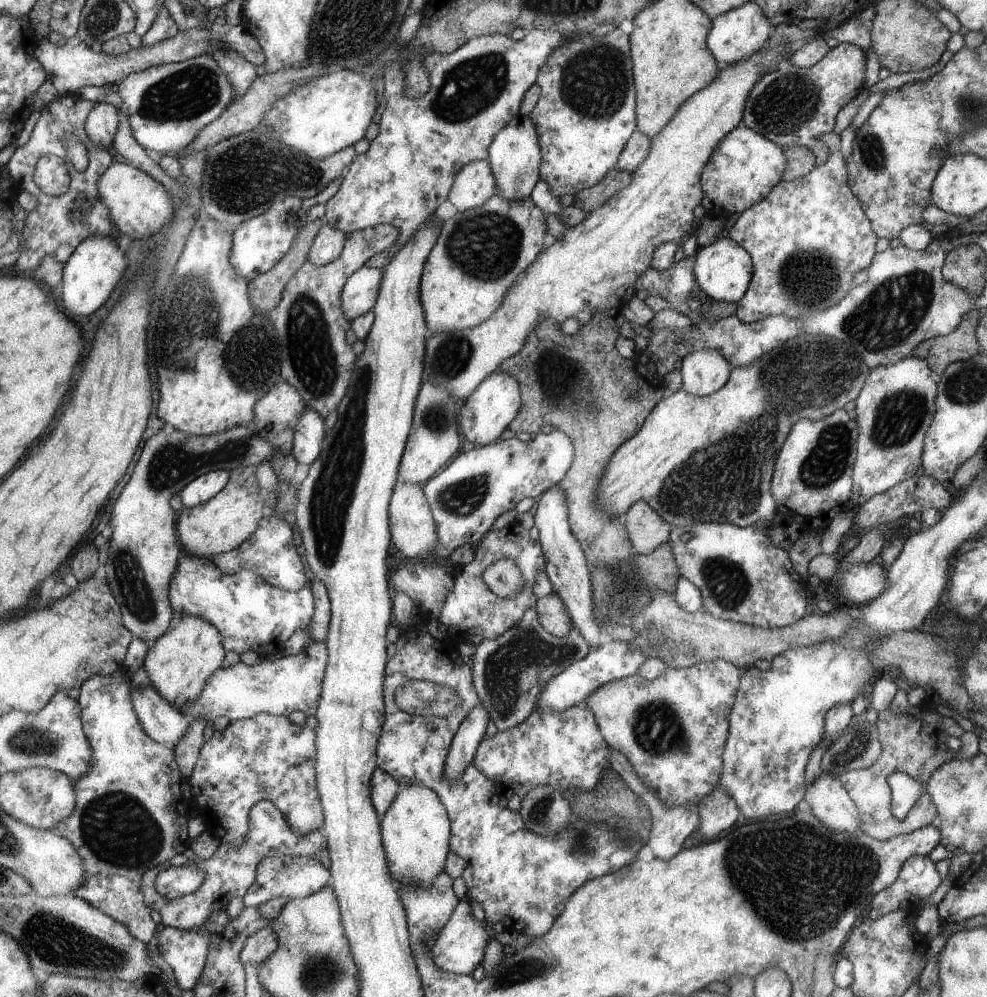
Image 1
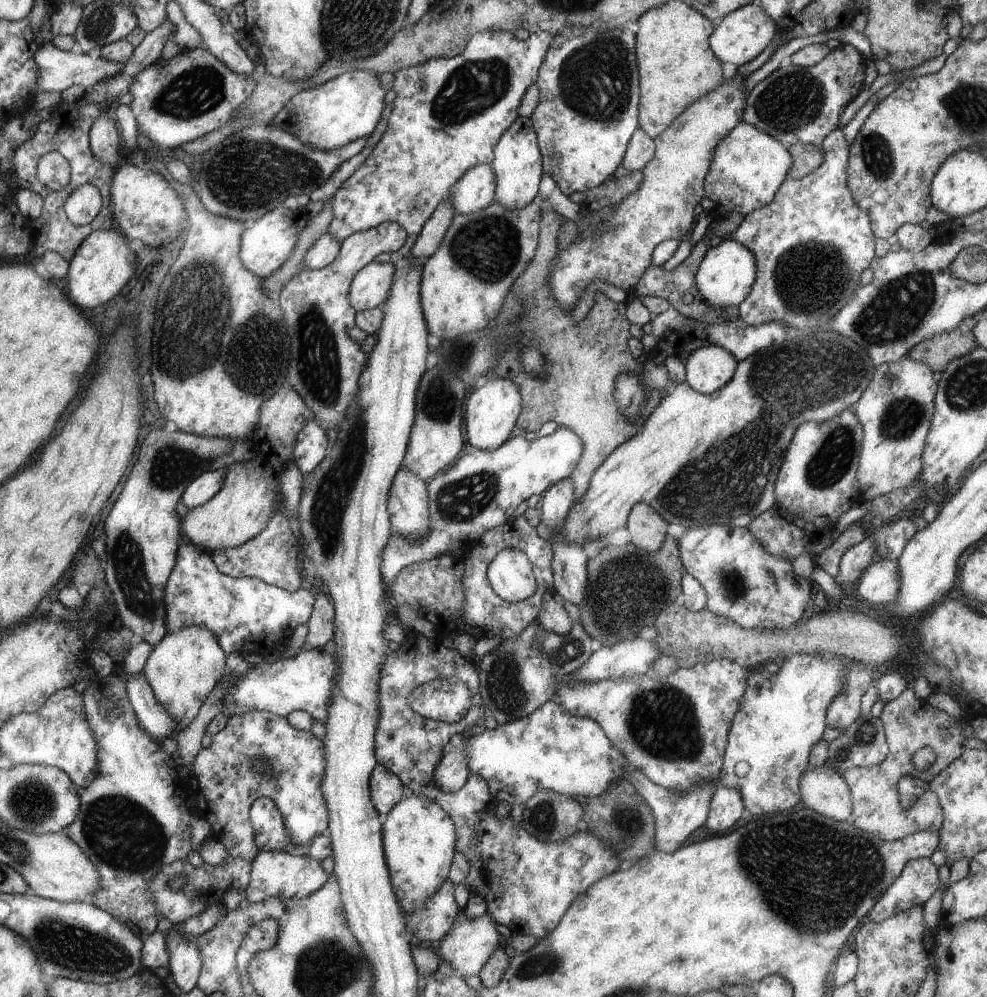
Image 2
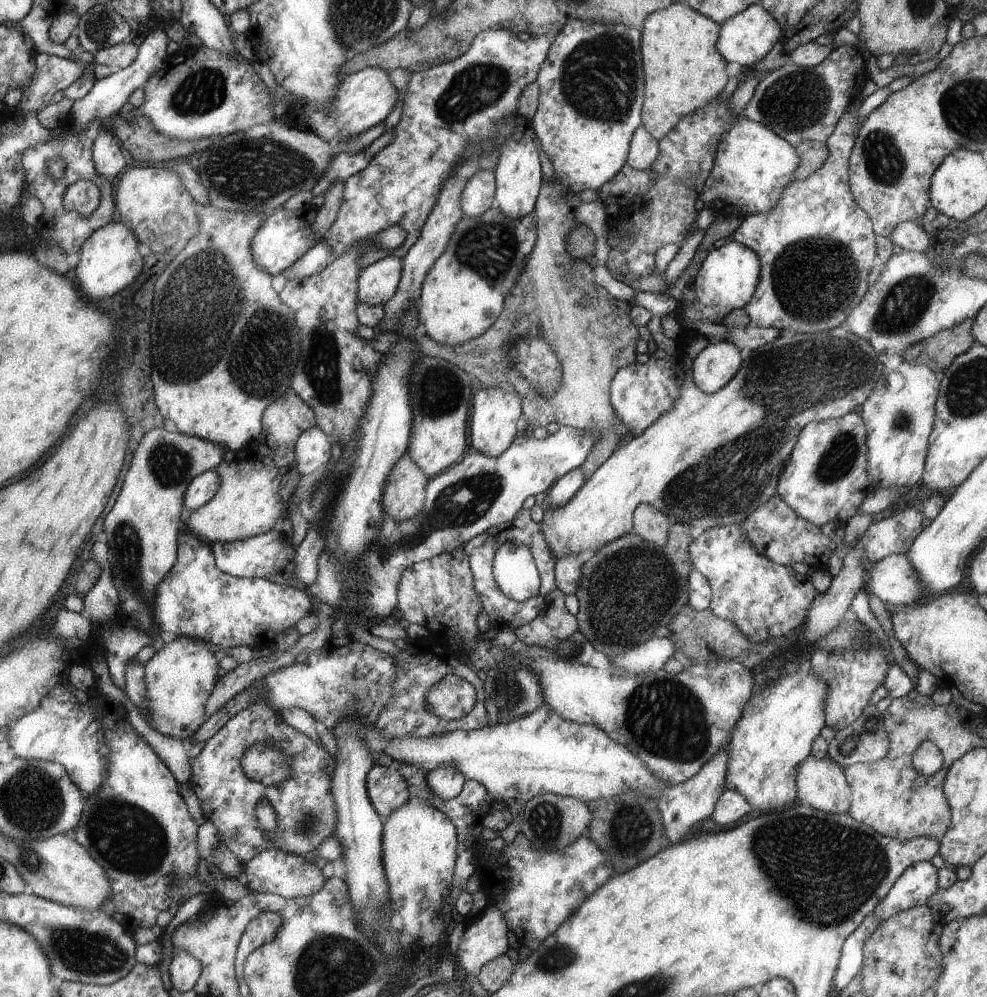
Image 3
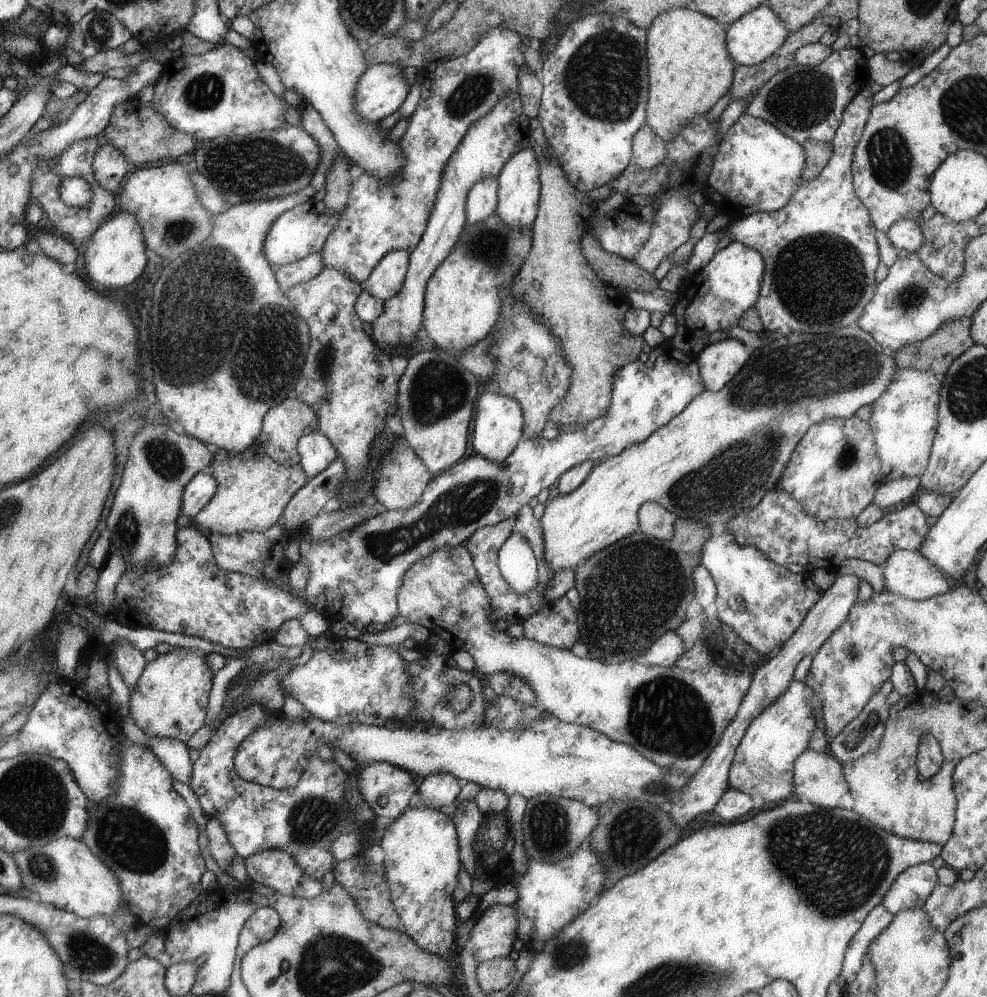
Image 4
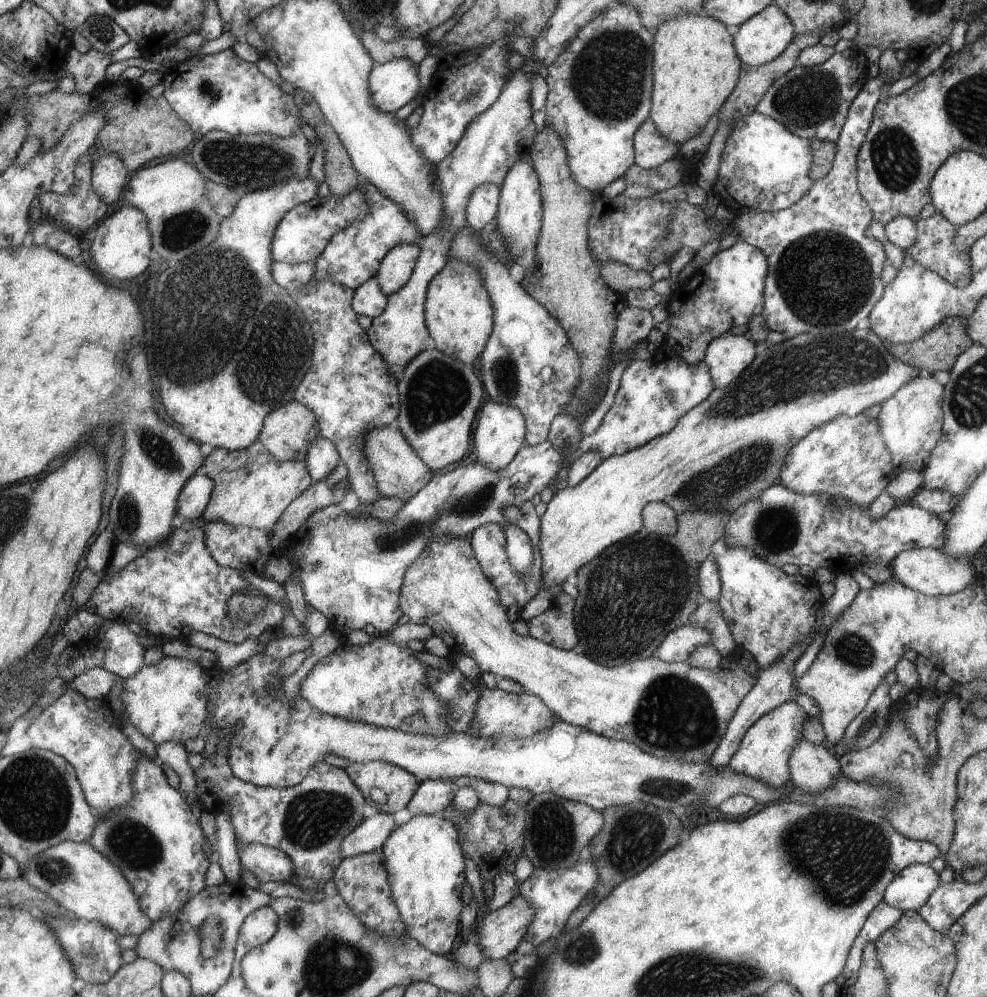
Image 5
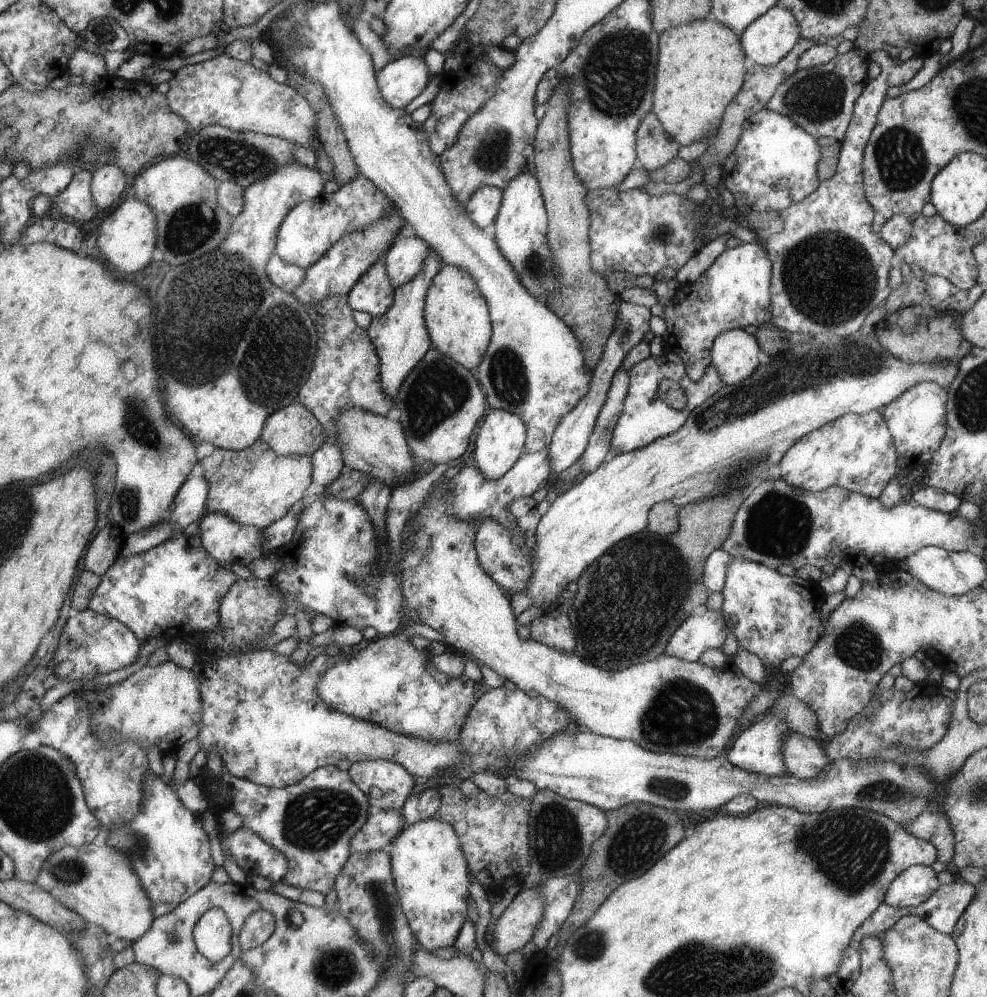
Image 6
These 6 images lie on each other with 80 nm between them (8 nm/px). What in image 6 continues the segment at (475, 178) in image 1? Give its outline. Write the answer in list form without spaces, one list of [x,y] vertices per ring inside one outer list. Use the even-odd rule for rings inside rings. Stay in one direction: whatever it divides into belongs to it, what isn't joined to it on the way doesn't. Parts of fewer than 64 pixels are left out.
[[[494,184],[484,185],[465,204],[469,217],[481,228],[486,228],[498,218],[502,206],[503,189]]]

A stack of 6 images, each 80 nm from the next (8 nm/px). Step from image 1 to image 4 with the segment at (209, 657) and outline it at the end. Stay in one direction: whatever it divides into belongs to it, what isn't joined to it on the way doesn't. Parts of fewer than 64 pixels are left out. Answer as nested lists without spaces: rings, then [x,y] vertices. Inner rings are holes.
[[[173,647],[166,654],[158,655],[156,660],[147,663],[136,683],[135,690],[131,690],[129,698],[129,716],[150,739],[165,738],[187,743],[191,736],[205,726],[208,696],[212,688],[214,672],[206,665],[206,656],[196,656],[184,647]]]

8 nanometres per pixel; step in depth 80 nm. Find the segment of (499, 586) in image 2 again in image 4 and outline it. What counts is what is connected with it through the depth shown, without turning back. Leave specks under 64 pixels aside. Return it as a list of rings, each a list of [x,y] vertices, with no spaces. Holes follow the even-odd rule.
[[[512,532],[498,550],[498,569],[513,591],[524,594],[539,583],[538,561],[520,532]]]

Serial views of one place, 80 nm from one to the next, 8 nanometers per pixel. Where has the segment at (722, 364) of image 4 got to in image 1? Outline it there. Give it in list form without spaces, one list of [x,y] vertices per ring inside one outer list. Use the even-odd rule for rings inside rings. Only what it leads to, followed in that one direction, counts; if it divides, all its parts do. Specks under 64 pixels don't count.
[[[700,349],[691,352],[680,363],[682,389],[696,396],[708,396],[728,382],[732,369],[720,351]]]

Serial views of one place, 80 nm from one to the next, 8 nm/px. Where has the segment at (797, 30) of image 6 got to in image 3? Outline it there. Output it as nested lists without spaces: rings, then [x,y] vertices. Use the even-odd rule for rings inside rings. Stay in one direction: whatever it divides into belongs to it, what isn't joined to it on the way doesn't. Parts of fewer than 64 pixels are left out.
[[[753,4],[735,17],[721,24],[717,49],[728,62],[738,62],[740,66],[752,67],[760,62],[782,38],[782,28],[776,19],[760,4]]]

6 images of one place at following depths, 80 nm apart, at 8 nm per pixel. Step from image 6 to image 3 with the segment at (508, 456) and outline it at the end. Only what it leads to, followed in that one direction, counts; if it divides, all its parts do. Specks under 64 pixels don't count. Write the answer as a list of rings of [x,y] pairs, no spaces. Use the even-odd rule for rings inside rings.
[[[478,384],[476,394],[472,396],[472,446],[481,453],[491,457],[499,457],[518,434],[518,418],[523,414],[522,397],[512,391],[486,387]]]

